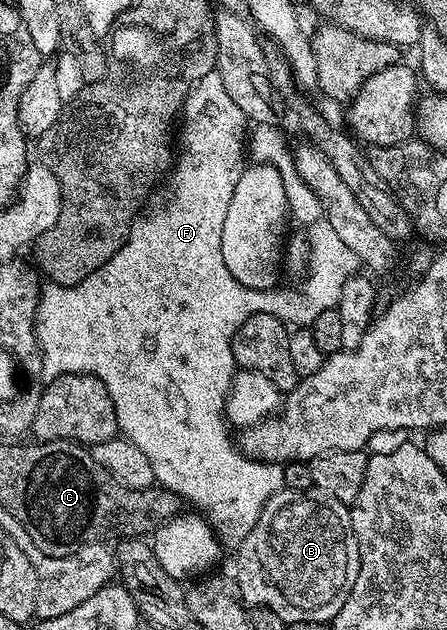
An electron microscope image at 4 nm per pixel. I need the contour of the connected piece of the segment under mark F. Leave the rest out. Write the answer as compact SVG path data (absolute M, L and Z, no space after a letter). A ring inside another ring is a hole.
M216 71L203 75L203 79L199 79L199 83L193 85L193 90L187 95L183 106L184 117L185 122L182 125L180 122L179 133L181 129L181 141L185 146L179 149L176 154L175 164L172 166L171 176L168 178L168 181L170 180L169 190L157 202L154 200L148 206L148 209L150 208L149 213L147 209L134 220L121 249L115 255L111 255L111 259L107 259L107 263L100 265L91 275L83 278L78 285L49 283L40 290L35 318L35 345L36 348L41 350L40 372L46 373L46 378L62 377L68 373L90 373L92 377L98 377L111 395L111 403L115 407L120 436L131 443L135 443L135 447L139 447L139 451L143 451L143 455L147 455L147 459L151 459L151 471L154 478L159 479L160 488L170 489L175 496L181 498L182 502L189 504L190 501L191 504L195 505L193 507L204 514L211 522L214 534L222 546L240 547L247 539L247 535L251 535L255 523L259 523L259 515L263 511L263 507L267 507L269 500L280 489L285 488L285 471L280 464L272 461L259 461L255 457L247 456L246 453L241 452L234 434L233 437L229 434L231 426L225 416L225 399L233 385L233 374L238 368L238 363L233 358L235 331L239 331L239 327L243 327L243 323L252 313L276 313L278 315L293 313L294 322L292 324L294 326L312 326L315 315L323 315L323 311L337 308L347 279L358 276L362 263L355 255L355 251L351 251L351 247L347 247L347 243L343 243L343 239L339 239L335 227L331 227L329 221L322 219L308 226L307 229L309 255L307 272L303 277L305 293L296 293L293 289L281 290L281 287L272 289L243 287L243 283L239 283L235 279L235 275L231 275L231 271L227 271L227 263L223 263L223 247L221 244L223 243L223 222L225 222L227 216L227 206L231 204L231 195L235 195L235 183L239 183L239 175L247 167L247 129L245 133L247 119L243 115L243 111L239 111L235 99L231 99L231 95L227 95L227 87L223 87L223 79Z

